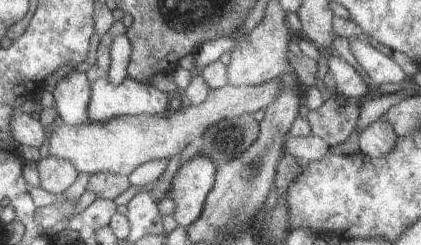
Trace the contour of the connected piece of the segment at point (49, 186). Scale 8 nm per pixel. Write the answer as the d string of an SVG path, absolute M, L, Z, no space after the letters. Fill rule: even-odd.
M55 156L39 159L36 163L39 178L41 178L40 190L47 193L63 196L67 188L79 176L79 172L75 170L75 166L71 162L59 160Z

